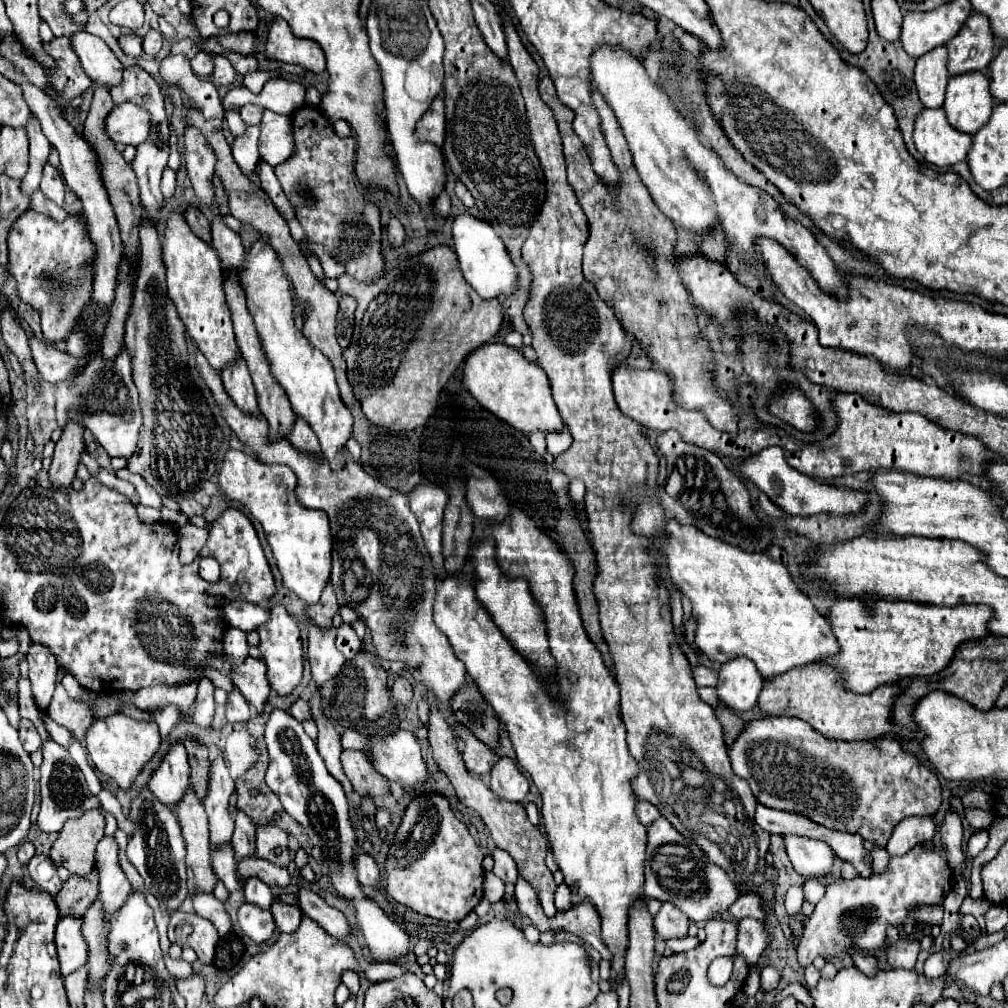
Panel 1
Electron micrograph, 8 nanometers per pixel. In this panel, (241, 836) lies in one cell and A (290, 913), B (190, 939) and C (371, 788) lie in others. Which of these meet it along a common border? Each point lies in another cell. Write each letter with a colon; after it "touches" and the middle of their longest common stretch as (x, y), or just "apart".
A: apart
B: apart
C: apart

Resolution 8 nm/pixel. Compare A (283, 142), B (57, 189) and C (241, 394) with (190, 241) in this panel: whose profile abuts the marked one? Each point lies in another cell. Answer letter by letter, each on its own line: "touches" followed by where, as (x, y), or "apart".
A: apart
B: apart
C: touches (230, 363)

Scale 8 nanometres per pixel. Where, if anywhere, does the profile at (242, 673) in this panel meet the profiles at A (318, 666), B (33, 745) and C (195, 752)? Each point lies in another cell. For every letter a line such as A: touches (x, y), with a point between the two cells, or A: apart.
A: apart
B: apart
C: apart

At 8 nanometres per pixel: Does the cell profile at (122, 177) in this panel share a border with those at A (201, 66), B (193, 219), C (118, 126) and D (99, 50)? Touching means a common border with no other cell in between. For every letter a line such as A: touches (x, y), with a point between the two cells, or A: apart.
A: apart
B: apart
C: touches (105, 127)
D: touches (102, 85)

